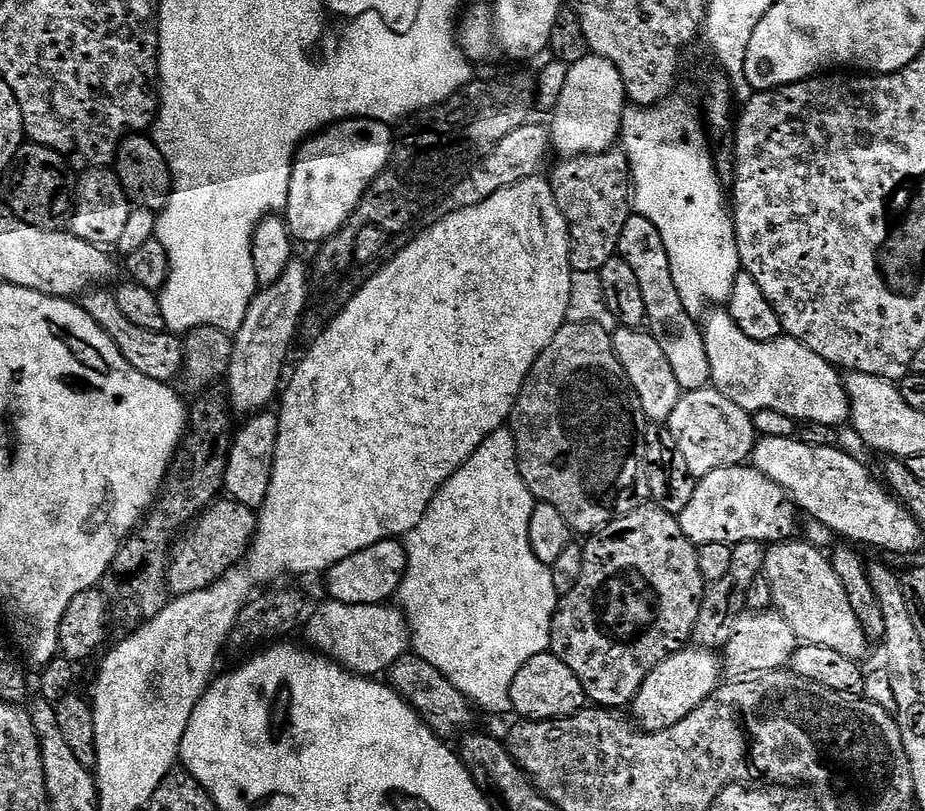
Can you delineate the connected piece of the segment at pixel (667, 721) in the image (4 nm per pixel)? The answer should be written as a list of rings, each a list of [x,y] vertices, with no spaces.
[[[686,646],[681,652],[668,656],[650,673],[646,682],[642,682],[630,708],[631,711],[636,711],[635,723],[645,731],[666,730],[682,722],[686,714],[690,714],[720,687],[722,677],[720,677],[719,658],[708,648],[692,647]]]

